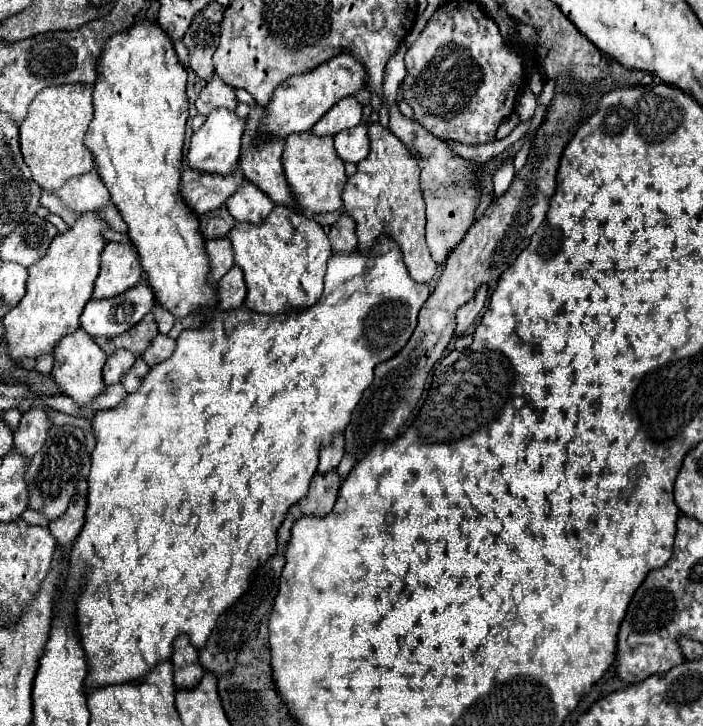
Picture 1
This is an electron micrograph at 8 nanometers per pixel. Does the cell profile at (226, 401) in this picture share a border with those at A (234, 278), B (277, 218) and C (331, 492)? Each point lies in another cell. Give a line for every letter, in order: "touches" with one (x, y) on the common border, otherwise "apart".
A: touches (230, 309)
B: touches (299, 308)
C: touches (289, 508)

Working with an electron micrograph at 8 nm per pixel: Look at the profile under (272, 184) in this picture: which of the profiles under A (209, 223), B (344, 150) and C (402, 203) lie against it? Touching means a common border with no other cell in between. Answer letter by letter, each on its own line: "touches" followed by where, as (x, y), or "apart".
A: apart
B: apart
C: apart

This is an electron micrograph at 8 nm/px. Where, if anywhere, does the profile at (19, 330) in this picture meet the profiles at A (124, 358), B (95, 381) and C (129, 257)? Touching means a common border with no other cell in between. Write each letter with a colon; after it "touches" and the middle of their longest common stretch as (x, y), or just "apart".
A: apart
B: touches (63, 337)
C: touches (98, 270)

